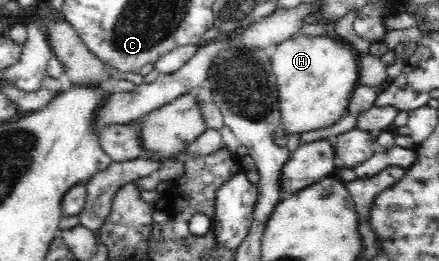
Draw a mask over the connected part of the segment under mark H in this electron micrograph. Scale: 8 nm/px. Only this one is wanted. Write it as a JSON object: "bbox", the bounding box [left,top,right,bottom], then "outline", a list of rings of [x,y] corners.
{"bbox":[271,32,359,134],"outline":[[[302,32],[277,44],[271,59],[271,68],[278,80],[278,101],[281,126],[286,133],[297,134],[327,128],[347,115],[350,98],[358,85],[359,56],[344,42],[333,36],[309,36]]]}

